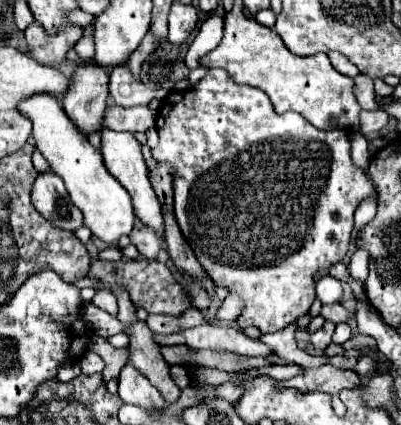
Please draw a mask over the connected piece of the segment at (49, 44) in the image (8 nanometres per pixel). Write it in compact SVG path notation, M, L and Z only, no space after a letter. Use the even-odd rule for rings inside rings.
M31 23L25 29L25 39L29 51L33 53L33 59L37 59L39 63L57 63L65 59L67 51L83 37L83 31L83 27L69 23L65 25L65 29L61 29L61 33L49 35L45 33L45 29L41 29L41 25Z

